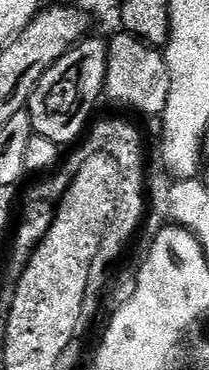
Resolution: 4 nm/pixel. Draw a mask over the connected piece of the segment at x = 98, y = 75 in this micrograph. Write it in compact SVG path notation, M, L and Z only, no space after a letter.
M86 36L76 44L43 75L28 99L27 110L30 113L31 124L35 134L66 145L82 136L87 119L90 117L95 103L100 99L107 78L107 43L106 40Z

